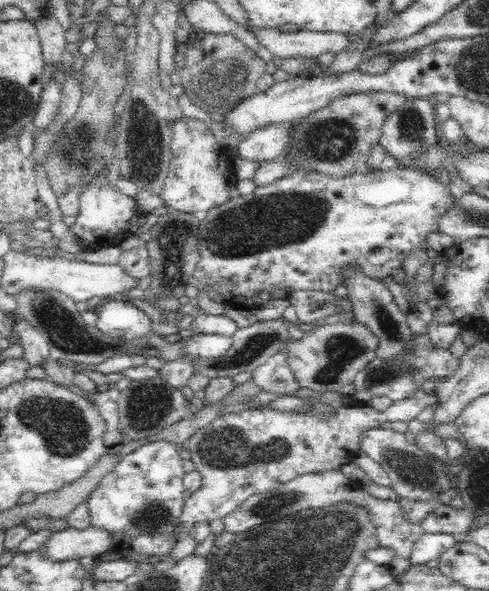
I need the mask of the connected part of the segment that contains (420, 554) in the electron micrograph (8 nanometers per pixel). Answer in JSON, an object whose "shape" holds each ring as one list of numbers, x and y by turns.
{"shape":[[424,533,418,542,414,544,412,556,410,558,412,565,427,564,432,560,439,560,440,556,452,548,457,542,456,536,452,534]]}

